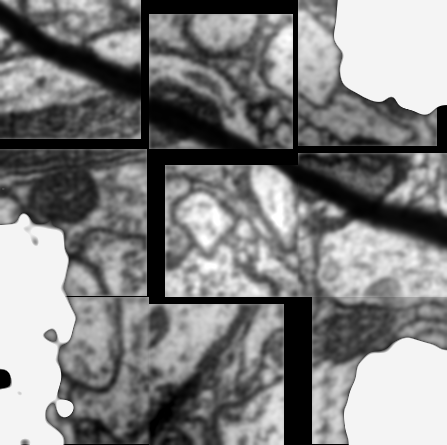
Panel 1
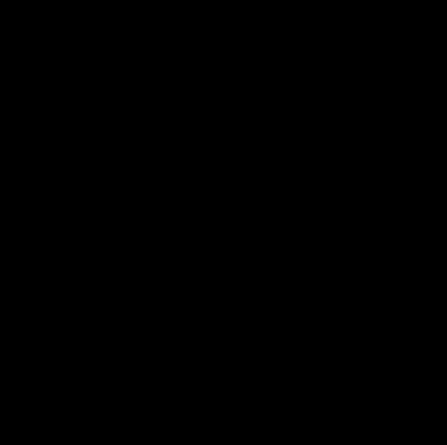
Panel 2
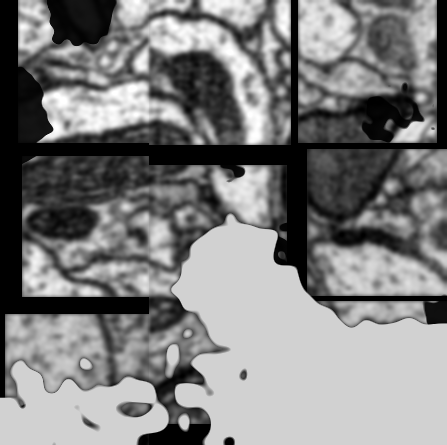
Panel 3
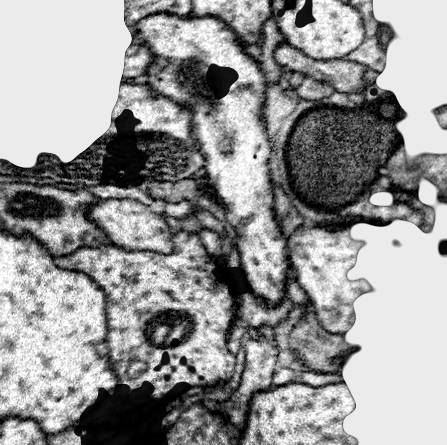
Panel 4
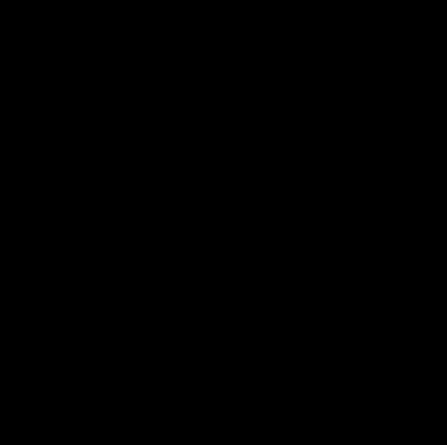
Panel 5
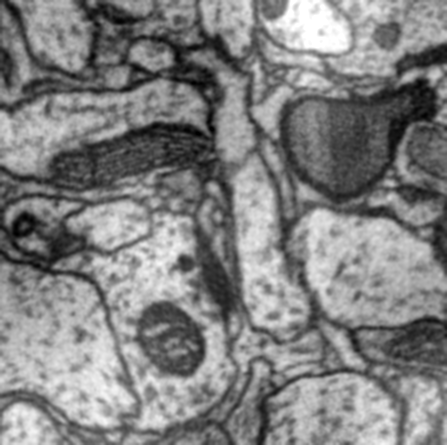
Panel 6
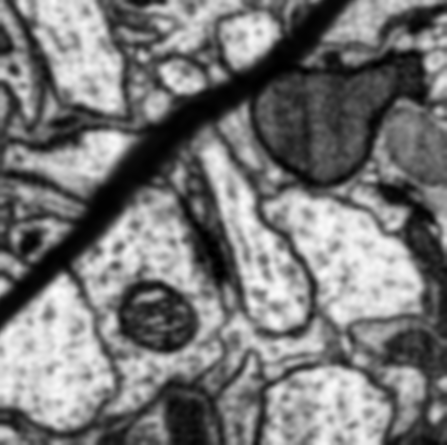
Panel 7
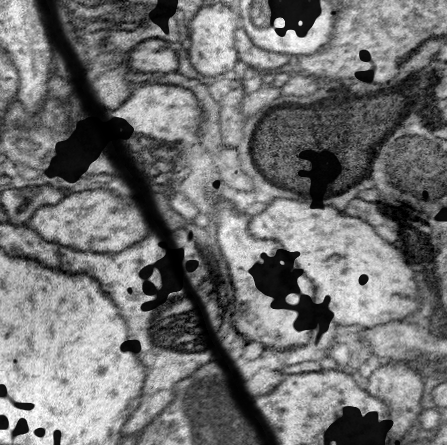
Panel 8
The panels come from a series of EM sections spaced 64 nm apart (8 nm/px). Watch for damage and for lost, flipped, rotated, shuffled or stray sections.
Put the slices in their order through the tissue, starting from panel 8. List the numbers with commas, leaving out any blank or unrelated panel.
8, 7, 6, 4, 3, 1

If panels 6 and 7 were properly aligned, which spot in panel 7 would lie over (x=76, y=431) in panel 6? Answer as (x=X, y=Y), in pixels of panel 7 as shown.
(x=53, y=434)

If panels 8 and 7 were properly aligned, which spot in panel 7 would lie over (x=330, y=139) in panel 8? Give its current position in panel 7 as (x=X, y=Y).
(x=329, y=106)

